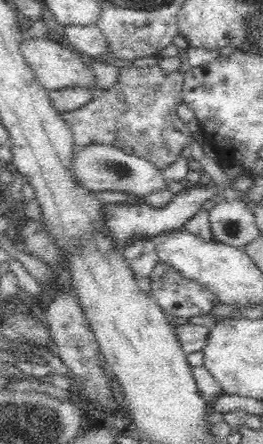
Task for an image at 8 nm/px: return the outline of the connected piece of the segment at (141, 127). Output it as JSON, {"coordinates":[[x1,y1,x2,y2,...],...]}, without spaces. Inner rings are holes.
{"coordinates":[[122,64,119,73,110,90,98,94,81,109,61,114,71,130,74,149,105,143,122,149,127,155,146,159,160,170,173,165,193,140,189,128,176,112,176,107,183,103,184,74,165,73,158,64,144,68]]}

